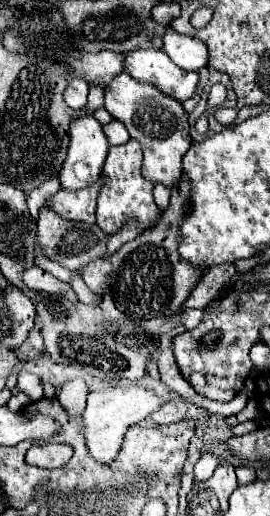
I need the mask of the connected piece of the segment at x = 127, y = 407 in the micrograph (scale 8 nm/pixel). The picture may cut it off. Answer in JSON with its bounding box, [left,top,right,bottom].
[82,376,170,464]

